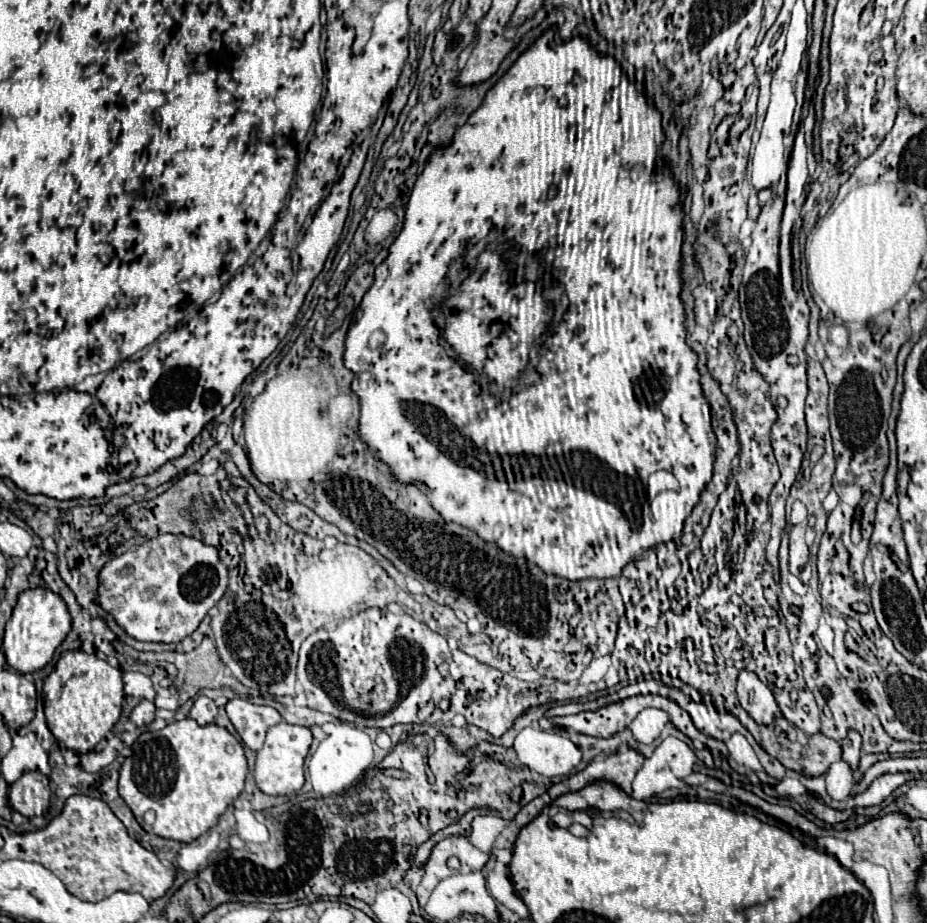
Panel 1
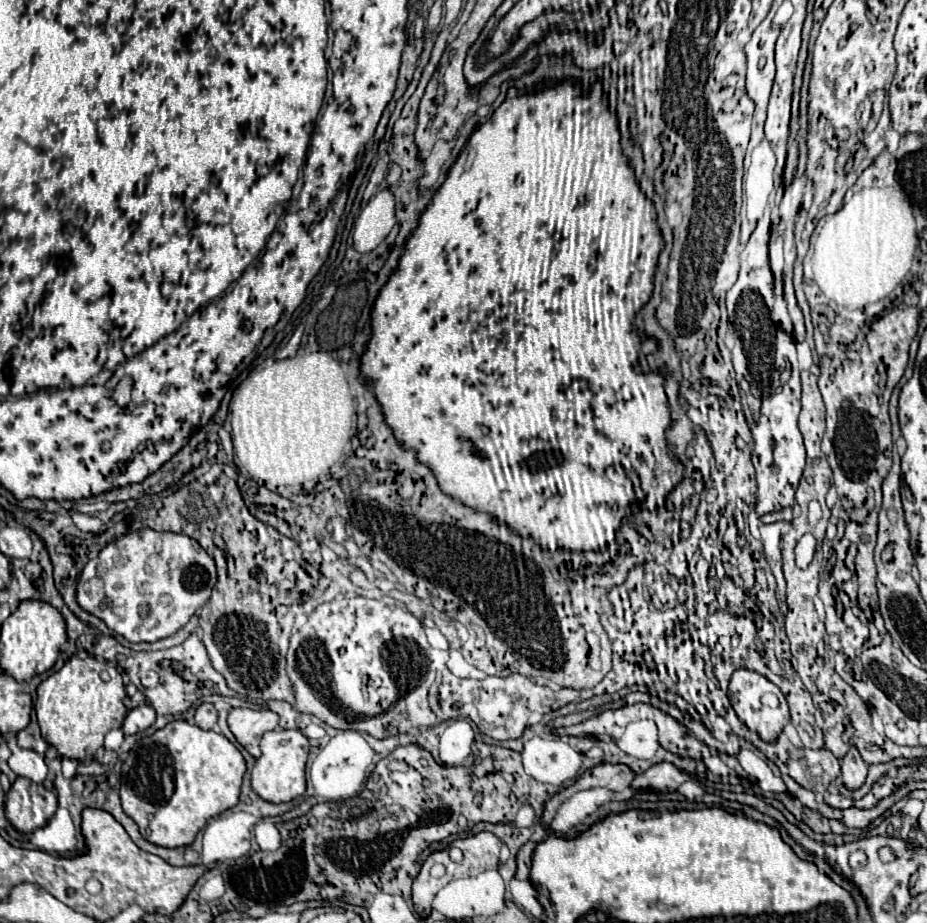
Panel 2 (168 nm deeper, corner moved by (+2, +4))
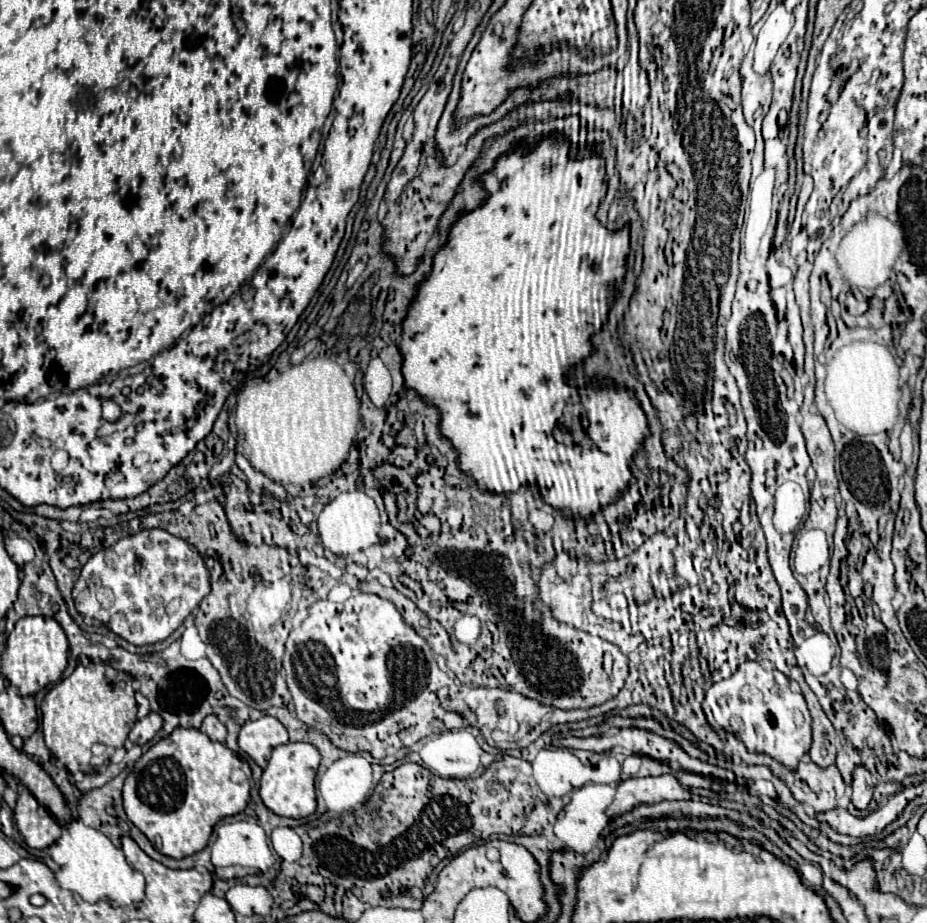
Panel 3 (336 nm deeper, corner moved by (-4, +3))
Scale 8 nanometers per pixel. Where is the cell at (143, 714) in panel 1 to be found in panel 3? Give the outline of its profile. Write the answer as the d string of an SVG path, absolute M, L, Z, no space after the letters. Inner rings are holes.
M150 712L146 718L142 718L142 720L138 720L136 724L134 724L134 728L130 730L130 740L134 742L134 744L148 744L154 736L156 736L156 732L162 728L162 718L160 718L160 714L156 714L156 712Z

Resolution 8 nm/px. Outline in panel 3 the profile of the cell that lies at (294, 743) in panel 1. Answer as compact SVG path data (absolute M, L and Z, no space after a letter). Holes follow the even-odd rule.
M288 742L284 746L276 746L272 758L262 772L260 780L260 798L268 810L286 818L308 818L316 812L316 794L314 794L314 778L320 764L320 752L306 742Z

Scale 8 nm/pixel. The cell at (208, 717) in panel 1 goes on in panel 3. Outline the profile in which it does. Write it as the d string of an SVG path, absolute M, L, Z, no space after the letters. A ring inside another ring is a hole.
M206 716L200 730L214 742L224 742L226 738L226 726L216 716Z

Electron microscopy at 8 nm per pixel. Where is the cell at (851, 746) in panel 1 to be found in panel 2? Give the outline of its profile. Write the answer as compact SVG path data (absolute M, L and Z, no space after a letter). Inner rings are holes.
M850 747L850 751L840 759L840 765L842 765L842 779L844 779L844 785L848 789L858 789L864 779L866 779L866 773L868 773L868 765L864 763L864 759L860 757L858 749Z

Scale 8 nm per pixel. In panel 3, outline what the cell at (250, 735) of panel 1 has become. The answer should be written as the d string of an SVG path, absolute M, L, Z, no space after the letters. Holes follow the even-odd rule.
M262 716L260 720L246 722L240 728L238 746L244 750L260 768L266 768L270 754L276 746L288 744L286 728L272 716Z

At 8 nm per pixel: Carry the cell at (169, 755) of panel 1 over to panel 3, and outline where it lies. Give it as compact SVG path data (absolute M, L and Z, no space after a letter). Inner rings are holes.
M176 728L168 738L162 738L160 742L156 742L154 746L150 746L148 752L144 752L144 754L140 756L140 760L138 760L136 766L134 766L134 770L128 774L128 780L126 780L126 786L124 786L124 812L126 812L128 820L130 820L142 834L146 834L146 838L148 838L150 842L152 842L156 836L162 838L162 854L164 854L164 856L170 856L170 858L180 860L180 858L192 856L192 854L200 852L202 848L206 848L208 838L210 838L214 826L216 826L222 818L234 816L234 814L238 814L238 812L242 812L242 810L246 808L246 804L248 804L248 800L250 800L250 778L252 778L252 772L250 772L248 762L246 762L244 758L240 758L238 754L234 754L226 744L212 742L204 732L194 730L194 728Z

